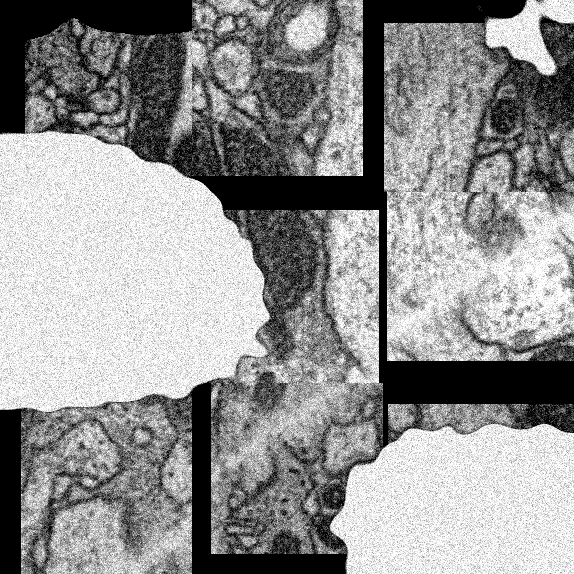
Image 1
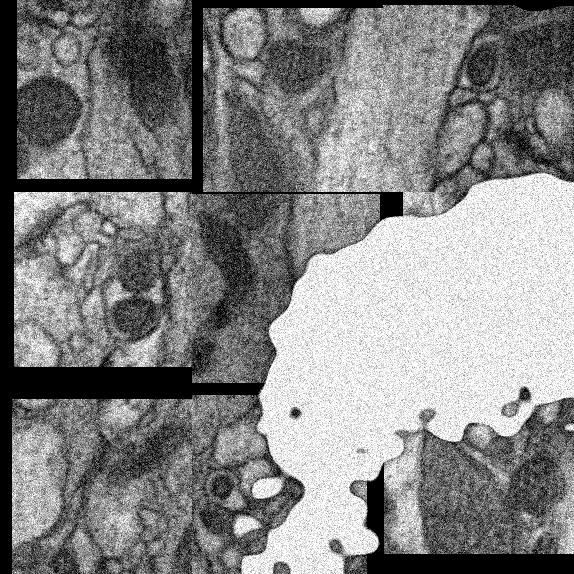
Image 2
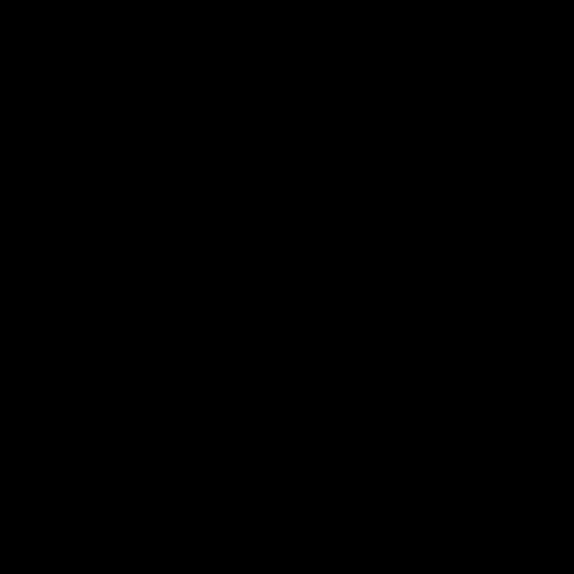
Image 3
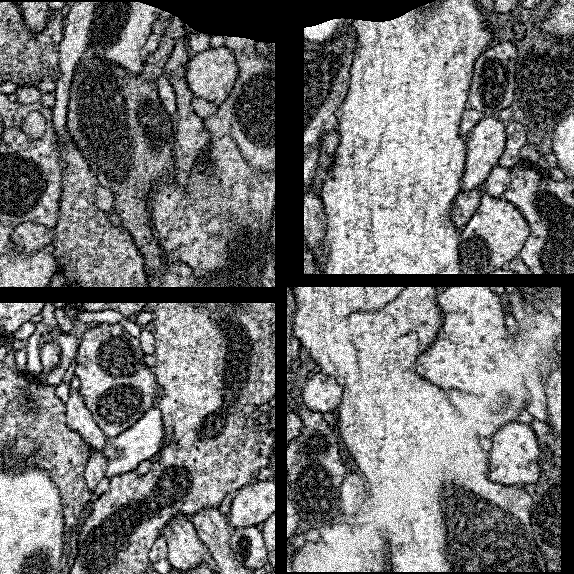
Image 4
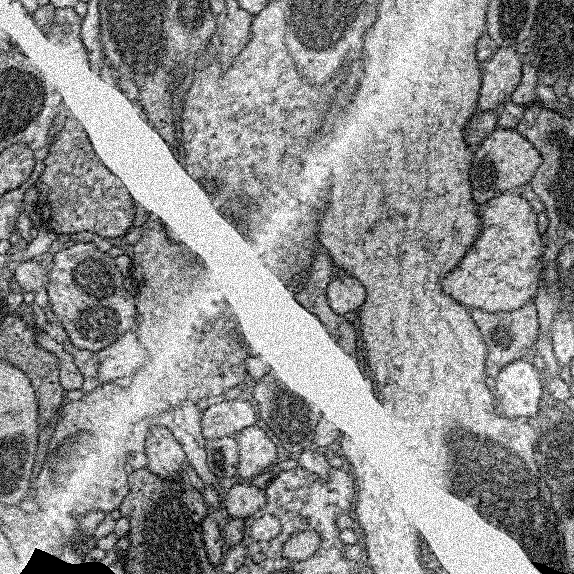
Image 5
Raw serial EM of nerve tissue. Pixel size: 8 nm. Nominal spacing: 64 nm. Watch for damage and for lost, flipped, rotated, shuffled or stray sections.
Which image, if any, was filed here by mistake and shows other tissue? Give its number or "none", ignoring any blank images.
none

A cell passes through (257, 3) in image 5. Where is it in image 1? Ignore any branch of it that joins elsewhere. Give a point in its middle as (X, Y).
(250, 103)

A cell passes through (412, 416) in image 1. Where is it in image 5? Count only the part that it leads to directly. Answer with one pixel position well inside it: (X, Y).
(346, 294)

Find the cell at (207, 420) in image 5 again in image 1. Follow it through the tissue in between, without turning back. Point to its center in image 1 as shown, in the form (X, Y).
(356, 442)

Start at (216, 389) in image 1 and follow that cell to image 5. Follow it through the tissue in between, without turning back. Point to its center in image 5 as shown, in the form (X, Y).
(118, 361)

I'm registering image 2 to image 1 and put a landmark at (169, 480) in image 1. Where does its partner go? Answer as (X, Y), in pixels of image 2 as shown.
(101, 419)

